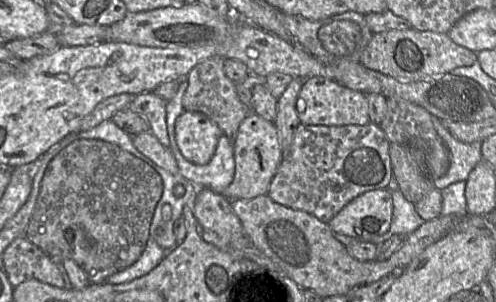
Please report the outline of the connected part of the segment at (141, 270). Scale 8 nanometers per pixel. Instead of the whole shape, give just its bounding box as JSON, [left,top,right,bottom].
[105,237,167,285]

